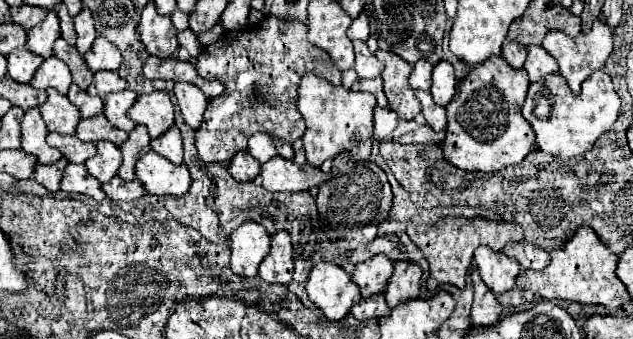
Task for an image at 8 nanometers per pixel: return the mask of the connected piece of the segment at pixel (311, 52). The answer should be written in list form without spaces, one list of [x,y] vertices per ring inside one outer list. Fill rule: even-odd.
[[[266,16],[260,24],[254,26],[244,26],[234,32],[224,32],[220,40],[214,44],[206,46],[198,60],[196,60],[196,70],[202,78],[216,78],[224,84],[222,96],[210,98],[208,108],[204,114],[204,120],[200,128],[196,130],[196,148],[198,148],[198,158],[206,164],[210,162],[228,162],[236,152],[246,150],[248,138],[256,132],[266,132],[274,138],[282,138],[286,142],[294,142],[300,138],[306,130],[302,114],[298,112],[298,88],[300,88],[300,78],[308,72],[332,82],[332,84],[342,84],[342,72],[334,66],[332,58],[324,52],[318,50],[316,46],[310,46],[306,38],[306,24],[298,20],[282,20],[282,18],[270,18]]]

